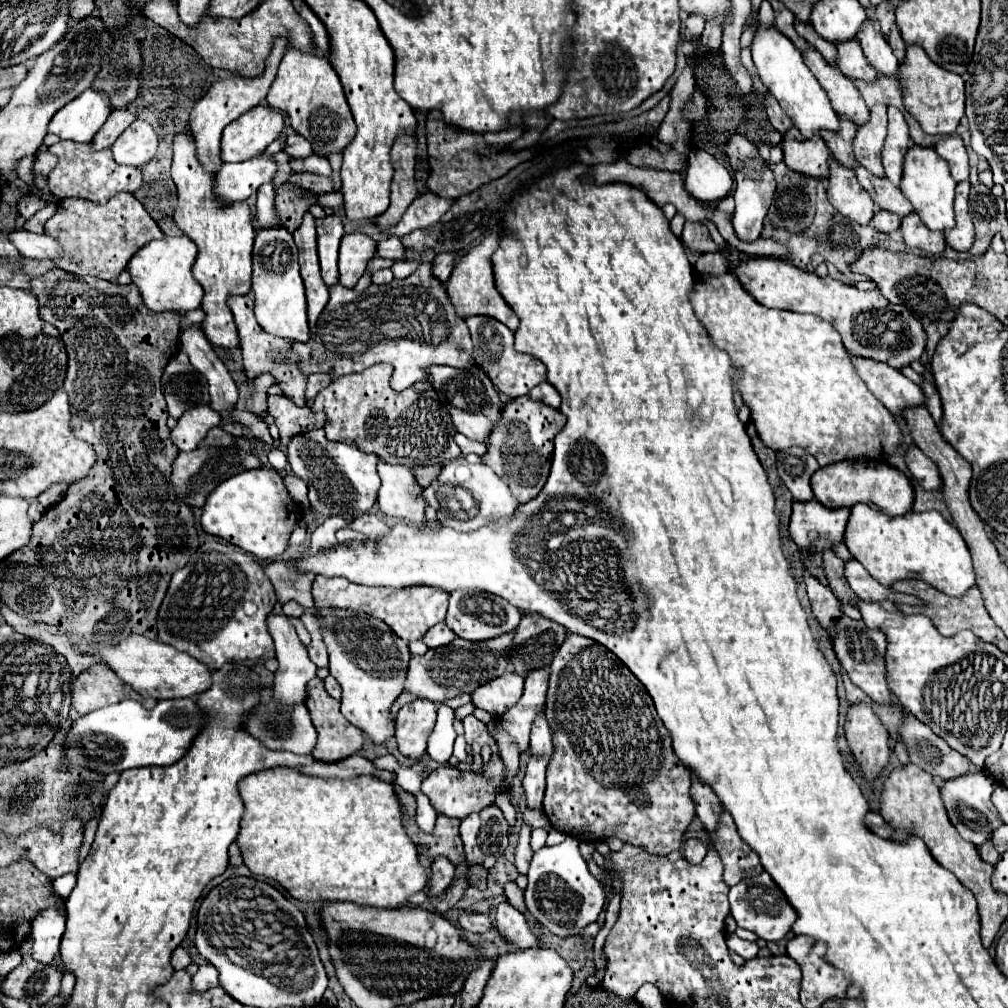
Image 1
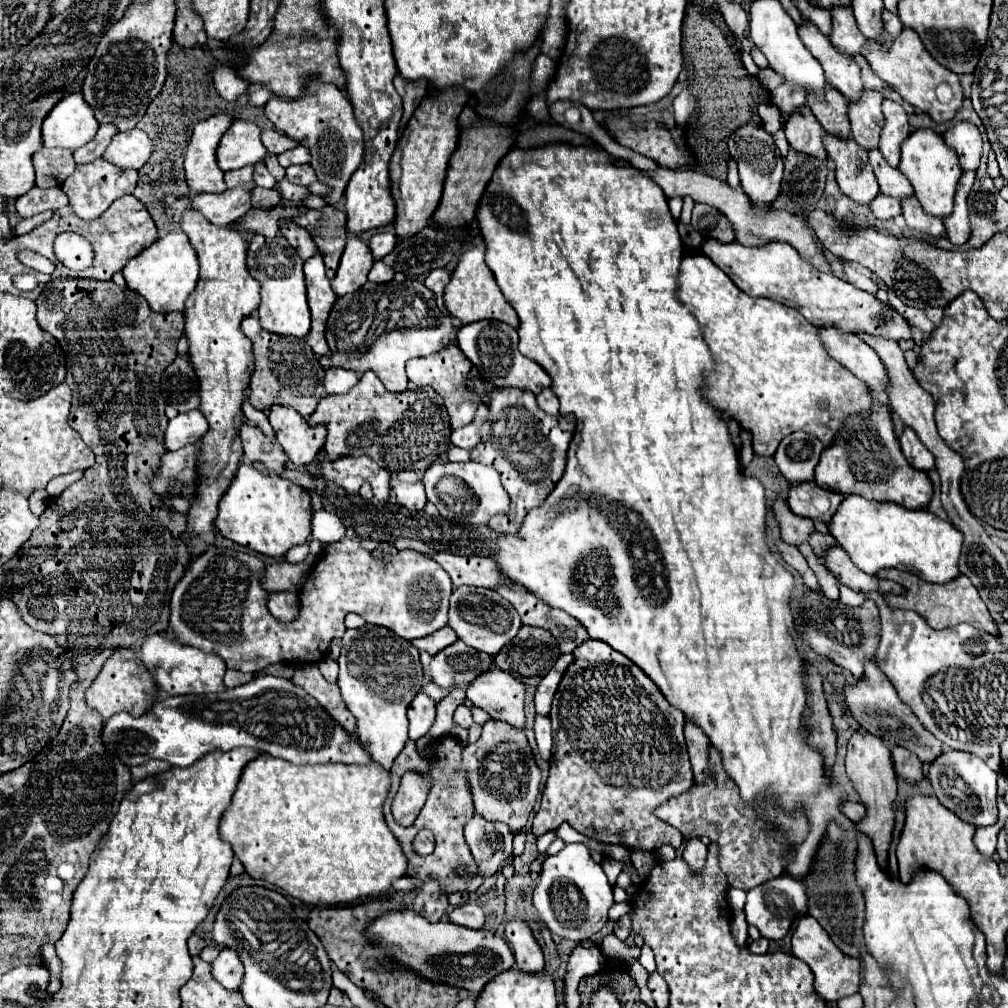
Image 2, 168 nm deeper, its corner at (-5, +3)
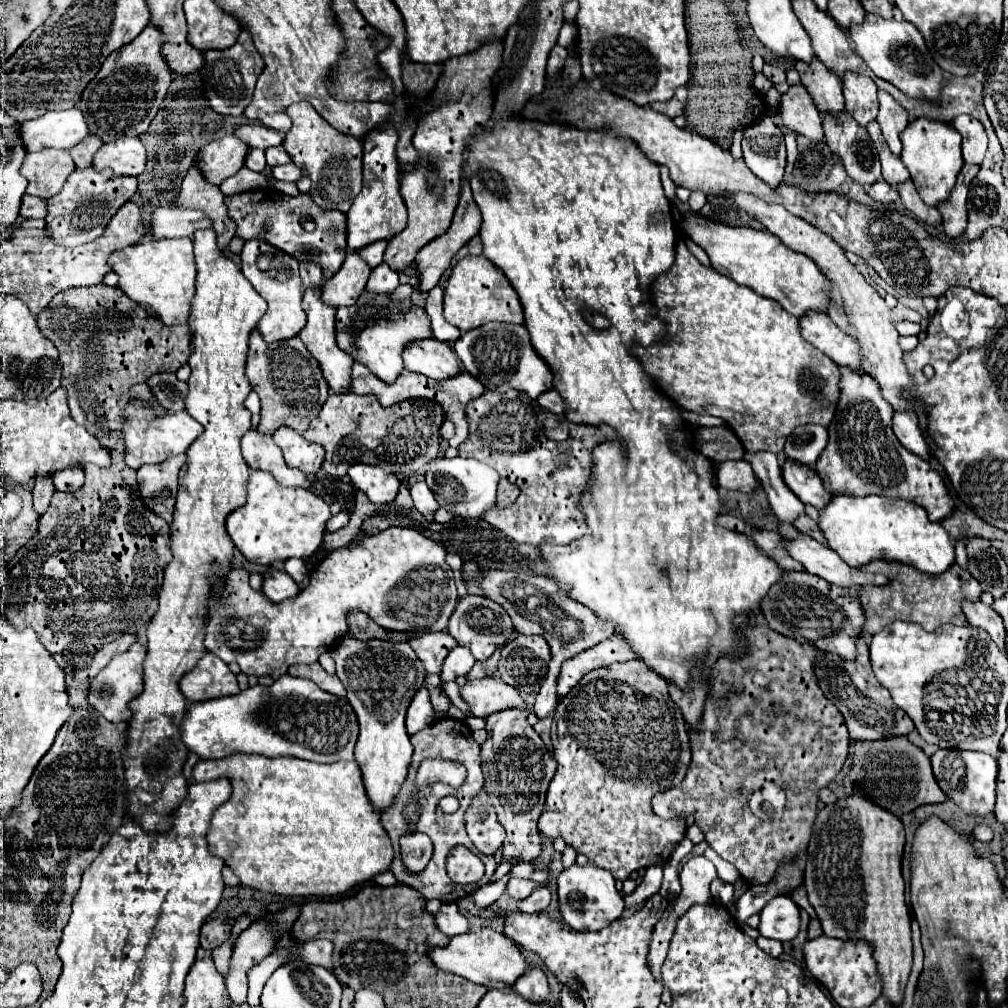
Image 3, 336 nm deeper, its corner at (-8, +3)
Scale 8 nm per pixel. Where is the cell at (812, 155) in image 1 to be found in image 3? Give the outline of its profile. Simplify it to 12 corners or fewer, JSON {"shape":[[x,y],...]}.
{"shape":[[802,84],[780,100],[786,128],[822,140],[822,116]]}

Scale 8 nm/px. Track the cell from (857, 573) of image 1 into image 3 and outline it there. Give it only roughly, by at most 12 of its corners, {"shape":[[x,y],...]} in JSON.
{"shape":[[800,534],[786,552],[808,574],[836,586],[874,585],[834,550]]}

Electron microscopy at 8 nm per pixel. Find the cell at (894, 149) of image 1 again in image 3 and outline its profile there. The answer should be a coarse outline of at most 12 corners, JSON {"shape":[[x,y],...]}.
{"shape":[[878,90],[876,122],[890,150],[900,156],[900,132],[908,112],[884,90]]}

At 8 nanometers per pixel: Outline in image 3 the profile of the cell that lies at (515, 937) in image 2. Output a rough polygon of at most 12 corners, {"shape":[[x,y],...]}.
{"shape":[[530,968],[514,988],[530,1002],[548,1002],[548,982]]}

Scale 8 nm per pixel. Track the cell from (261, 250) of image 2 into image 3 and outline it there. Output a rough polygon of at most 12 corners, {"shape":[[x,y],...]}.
{"shape":[[248,240],[240,268],[268,302],[256,326],[266,342],[306,324],[298,262]]}

